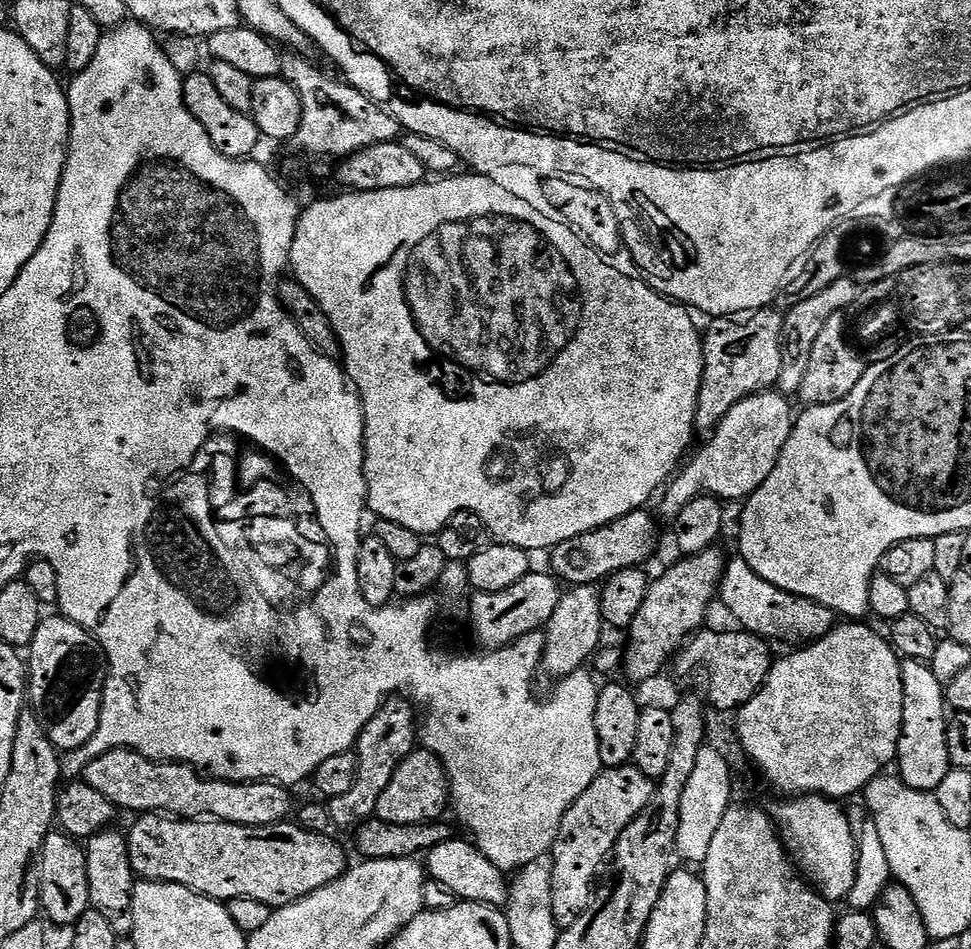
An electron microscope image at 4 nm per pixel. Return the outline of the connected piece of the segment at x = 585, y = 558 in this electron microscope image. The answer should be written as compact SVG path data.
M648 510L631 512L606 526L595 528L566 542L558 542L558 546L550 550L552 575L568 586L599 585L622 570L647 565L647 560L651 558L652 551L656 548L657 517L653 516Z

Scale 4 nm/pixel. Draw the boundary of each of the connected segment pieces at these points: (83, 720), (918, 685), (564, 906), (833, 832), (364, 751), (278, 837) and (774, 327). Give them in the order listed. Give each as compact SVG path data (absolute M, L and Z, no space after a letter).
M63 614L56 616L45 615L38 626L38 634L34 634L34 642L30 646L32 660L27 661L28 692L30 693L30 707L42 722L50 742L64 754L71 754L75 748L86 746L90 738L98 730L102 698L104 697L104 683L108 681L108 659L104 656L102 646L85 628Z
M904 660L902 670L902 730L896 751L895 767L900 779L914 790L935 792L952 767L950 754L946 750L946 730L950 709L946 699L946 688L941 680L934 678L931 667L923 660Z
M623 764L621 768L604 768L566 810L550 853L554 862L554 922L562 930L574 926L574 922L578 922L578 918L582 918L582 914L592 904L592 883L596 880L596 871L603 864L605 867L606 861L616 850L622 830L626 830L626 826L630 826L630 822L634 822L634 818L638 818L638 814L646 810L655 789L653 780L632 764Z
M800 794L793 800L796 800L793 804L776 804L770 808L784 851L822 899L829 902L847 901L856 885L858 846L845 812L835 799L827 796Z
M389 698L383 706L366 722L358 741L358 759L360 773L352 787L339 798L328 800L326 806L330 810L330 818L338 829L355 830L367 820L376 816L378 798L382 798L382 790L390 786L390 778L394 778L394 770L402 766L402 762L418 748L418 716L412 713L413 705L404 698Z
M140 814L135 817L132 829L127 829L130 866L140 880L170 882L194 889L212 900L227 902L234 898L254 898L266 902L272 909L284 908L322 890L337 880L349 867L350 860L331 840L331 835L308 832L296 822L281 822L255 828L227 824L221 820L182 820L167 814Z
M775 307L759 308L756 312L743 318L716 318L703 333L704 341L704 373L698 390L698 406L696 407L696 432L711 434L716 427L746 398L756 396L776 388L778 374L782 374L782 346L784 345L784 317Z

